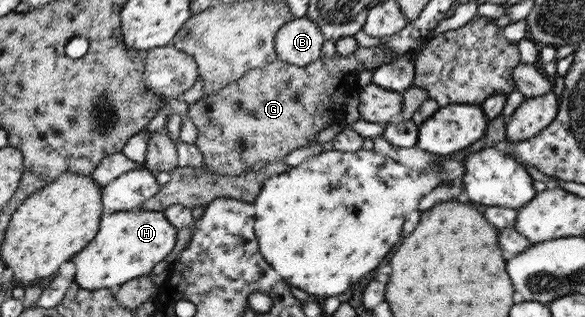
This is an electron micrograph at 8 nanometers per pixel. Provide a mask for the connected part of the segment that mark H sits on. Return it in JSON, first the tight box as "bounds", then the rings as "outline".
{"bounds":[72,209,175,290],"outline":[[[135,209],[104,215],[95,239],[72,258],[77,263],[74,281],[83,289],[114,290],[129,280],[149,275],[157,261],[165,261],[167,253],[173,249],[175,233],[175,226],[160,211]]]}

